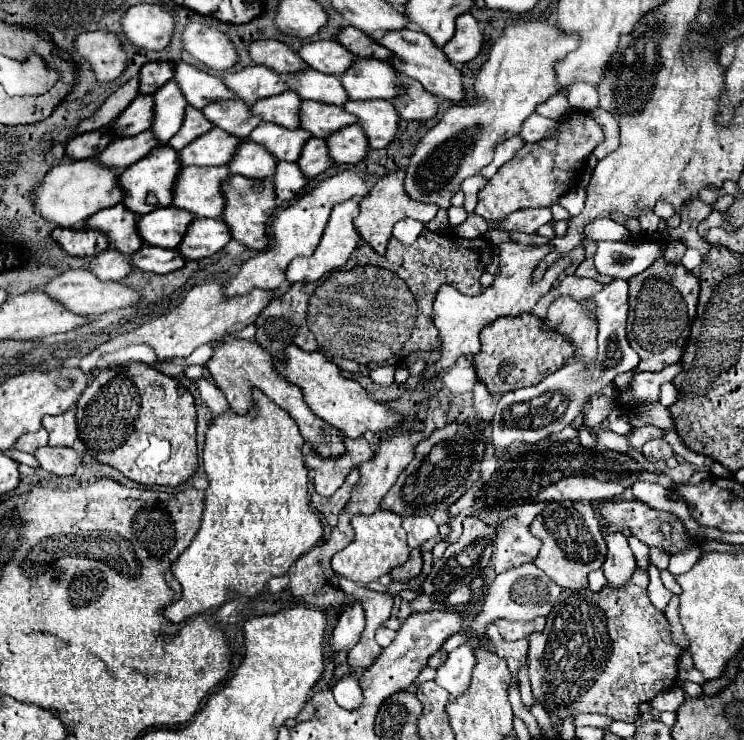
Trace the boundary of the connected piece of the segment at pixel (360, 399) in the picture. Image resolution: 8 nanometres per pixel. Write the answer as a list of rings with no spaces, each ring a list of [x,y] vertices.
[[[286,345],[282,349],[282,353],[274,353],[272,359],[274,359],[274,369],[280,373],[280,377],[286,379],[288,383],[300,387],[306,405],[320,419],[324,419],[332,427],[340,429],[346,437],[356,439],[368,431],[380,433],[380,431],[396,427],[402,421],[402,417],[398,413],[392,413],[382,403],[372,399],[356,381],[342,377],[340,367],[336,363],[328,361],[320,351],[306,353],[300,347],[288,347]]]

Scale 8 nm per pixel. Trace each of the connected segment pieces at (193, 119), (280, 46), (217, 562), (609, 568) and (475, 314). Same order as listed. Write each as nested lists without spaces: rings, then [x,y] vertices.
[[[186,107],[186,113],[184,113],[184,123],[182,123],[182,127],[180,127],[180,131],[168,141],[168,145],[172,147],[172,149],[176,149],[176,151],[180,151],[180,149],[184,149],[190,141],[194,141],[198,135],[204,135],[206,131],[210,131],[214,125],[208,121],[208,119],[204,119],[204,115],[198,111],[198,109],[194,109],[194,107]]]
[[[274,39],[252,41],[248,47],[248,53],[254,63],[270,67],[278,75],[306,69],[306,63],[292,49],[288,49],[286,43],[280,43]]]
[[[252,389],[252,397],[254,397],[254,407],[246,413],[246,415],[236,415],[234,411],[226,411],[222,415],[216,415],[212,419],[212,423],[208,425],[208,431],[206,431],[206,443],[204,443],[204,471],[208,475],[208,489],[206,489],[206,501],[204,501],[204,515],[202,515],[202,525],[200,525],[200,531],[196,533],[196,537],[192,539],[188,551],[184,551],[180,555],[180,559],[172,565],[172,575],[174,579],[180,583],[182,587],[182,597],[172,603],[170,607],[164,609],[164,617],[172,623],[180,623],[192,615],[198,615],[198,613],[204,613],[204,611],[212,611],[216,607],[220,607],[226,599],[230,597],[254,597],[270,577],[274,575],[284,575],[288,573],[290,565],[300,557],[304,555],[306,551],[310,551],[316,541],[322,537],[322,523],[320,523],[320,517],[316,515],[316,511],[312,509],[312,503],[308,499],[308,469],[304,465],[304,455],[302,455],[302,447],[304,447],[304,437],[300,435],[298,431],[298,425],[294,423],[294,419],[288,415],[288,411],[284,411],[282,407],[278,407],[276,403],[272,403],[260,389]]]
[[[602,527],[602,535],[608,545],[608,555],[602,565],[602,571],[608,579],[608,585],[620,587],[632,577],[634,567],[636,567],[636,559],[632,559],[632,551],[630,551],[628,541],[622,533],[610,533],[604,529],[606,527]]]
[[[504,241],[504,243],[498,245],[498,249],[500,249],[500,253],[498,253],[498,259],[500,259],[498,273],[494,275],[494,283],[490,287],[486,287],[480,295],[474,295],[474,297],[462,295],[452,285],[442,285],[438,289],[438,295],[436,295],[436,301],[434,301],[434,325],[440,329],[442,357],[436,363],[426,367],[426,371],[422,373],[424,379],[436,377],[438,371],[454,365],[460,355],[464,355],[464,357],[476,355],[480,351],[478,333],[488,323],[492,323],[496,317],[502,317],[502,315],[514,317],[514,315],[520,315],[520,313],[530,313],[534,309],[534,305],[538,303],[538,299],[552,289],[552,285],[558,281],[558,277],[572,263],[570,257],[562,257],[560,261],[556,261],[554,265],[550,265],[546,269],[544,277],[538,283],[534,283],[532,281],[534,267],[552,251],[552,245],[534,247],[534,245],[522,245],[522,243],[516,243],[516,241]]]

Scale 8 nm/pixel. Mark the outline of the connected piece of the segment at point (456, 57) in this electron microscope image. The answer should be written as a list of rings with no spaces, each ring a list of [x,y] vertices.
[[[470,13],[456,17],[456,33],[454,37],[442,47],[446,57],[452,63],[468,63],[472,61],[482,47],[482,33],[478,29],[476,19]]]

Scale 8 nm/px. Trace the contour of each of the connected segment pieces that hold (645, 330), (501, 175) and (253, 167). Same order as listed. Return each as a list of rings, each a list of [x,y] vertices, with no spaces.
[[[664,257],[656,259],[646,271],[638,277],[628,279],[630,297],[628,297],[628,341],[640,355],[640,363],[630,373],[620,373],[614,379],[614,385],[620,391],[626,391],[628,379],[636,371],[662,371],[664,367],[678,363],[690,335],[690,325],[696,317],[696,303],[700,293],[698,277],[692,271],[686,271],[682,263],[670,263]]]
[[[574,111],[560,121],[552,137],[536,143],[526,143],[478,193],[476,213],[488,221],[506,219],[510,213],[528,207],[550,207],[564,193],[576,187],[590,153],[604,141],[604,131],[586,111]]]
[[[244,139],[234,151],[234,157],[228,163],[230,175],[242,175],[248,179],[266,179],[272,177],[276,159],[260,145]]]

